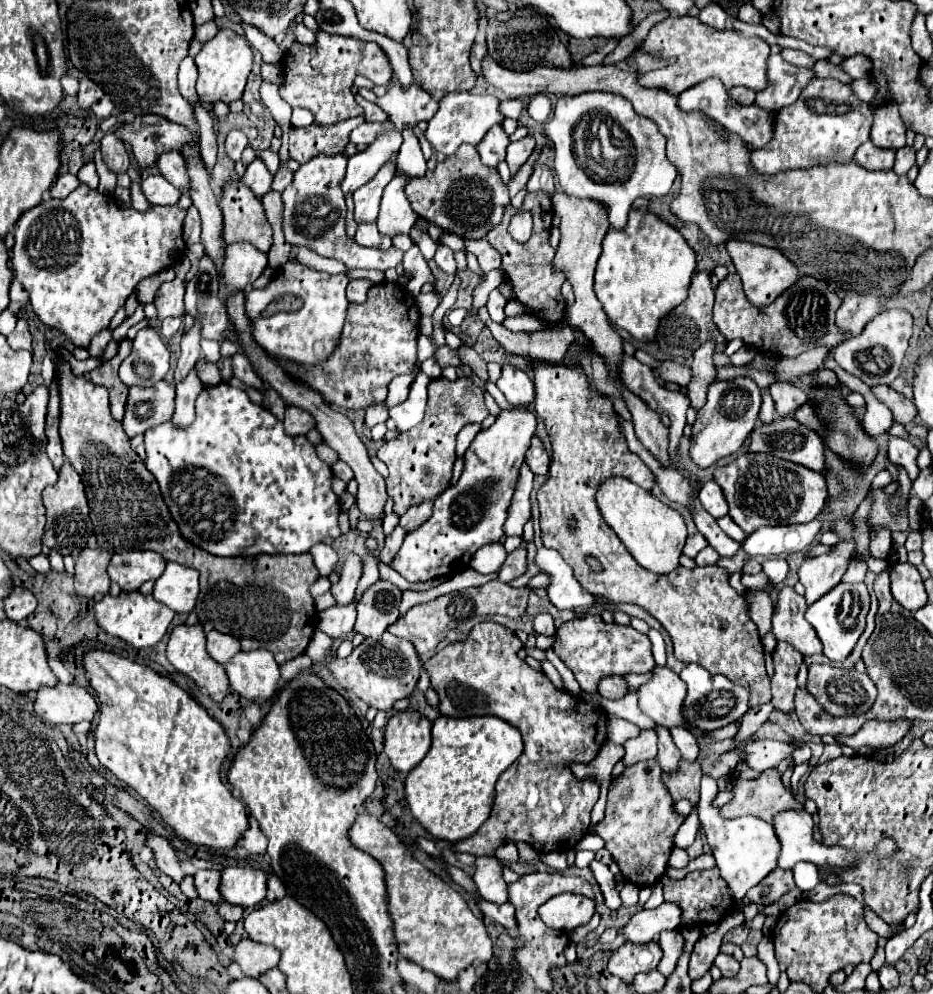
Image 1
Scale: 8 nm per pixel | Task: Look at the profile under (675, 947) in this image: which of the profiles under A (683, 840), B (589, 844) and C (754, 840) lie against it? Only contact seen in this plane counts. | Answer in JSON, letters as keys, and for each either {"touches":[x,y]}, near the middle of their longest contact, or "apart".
{"A":"apart","B":"apart","C":"apart"}

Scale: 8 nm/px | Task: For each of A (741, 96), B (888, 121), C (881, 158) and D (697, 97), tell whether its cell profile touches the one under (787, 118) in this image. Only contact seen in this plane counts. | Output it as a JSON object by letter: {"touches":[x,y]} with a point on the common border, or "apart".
{"A":"apart","B":{"touches":[872,124]},"C":{"touches":[858,147]},"D":{"touches":[771,135]}}

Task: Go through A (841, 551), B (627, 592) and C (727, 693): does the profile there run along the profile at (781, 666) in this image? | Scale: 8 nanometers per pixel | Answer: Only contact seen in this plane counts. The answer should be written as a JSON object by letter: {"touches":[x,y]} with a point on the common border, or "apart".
{"A":"apart","B":{"touches":[770,690]},"C":"apart"}

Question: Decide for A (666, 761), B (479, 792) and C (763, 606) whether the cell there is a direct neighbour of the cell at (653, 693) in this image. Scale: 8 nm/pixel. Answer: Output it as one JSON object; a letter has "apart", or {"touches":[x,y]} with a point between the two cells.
{"A":{"touches":[662,725]},"B":"apart","C":"apart"}

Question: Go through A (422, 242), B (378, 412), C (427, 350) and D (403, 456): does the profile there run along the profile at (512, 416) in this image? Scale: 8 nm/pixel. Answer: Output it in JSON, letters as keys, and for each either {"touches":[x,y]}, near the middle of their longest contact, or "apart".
{"A":"apart","B":"apart","C":"apart","D":{"touches":[440,493]}}

